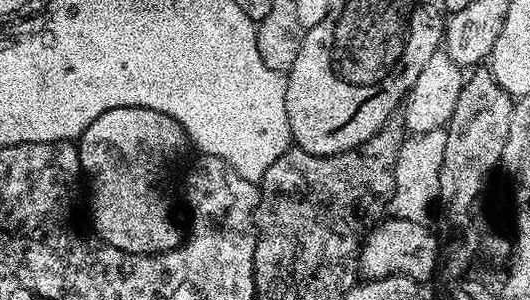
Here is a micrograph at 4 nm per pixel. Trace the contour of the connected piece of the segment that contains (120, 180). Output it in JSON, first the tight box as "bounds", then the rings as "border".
{"bounds":[77,104,188,253],"border":[[[129,104],[125,108],[117,110],[105,110],[105,114],[101,114],[101,118],[97,118],[88,128],[82,129],[81,135],[77,141],[79,149],[79,157],[81,158],[81,166],[83,167],[83,176],[89,181],[89,192],[91,188],[91,220],[93,231],[104,244],[109,246],[117,246],[117,250],[122,252],[148,253],[168,252],[179,247],[181,243],[181,232],[179,236],[179,228],[175,225],[175,220],[171,217],[171,208],[167,205],[167,200],[158,192],[159,175],[163,172],[163,167],[170,160],[175,160],[182,150],[183,144],[188,143],[187,133],[183,131],[183,125],[178,120],[169,118],[169,114],[161,114],[161,110],[149,110],[148,108],[138,108],[135,104]]]}

